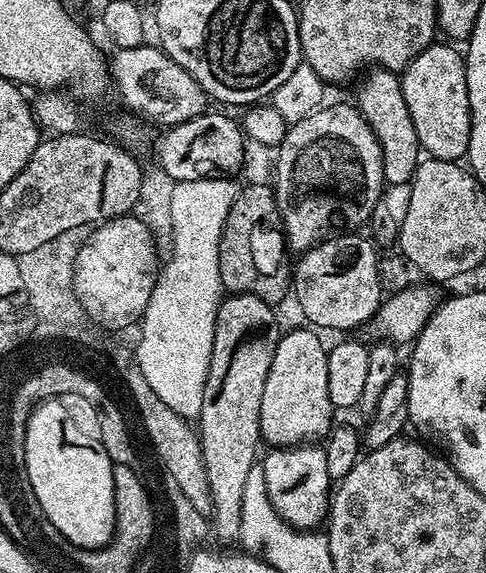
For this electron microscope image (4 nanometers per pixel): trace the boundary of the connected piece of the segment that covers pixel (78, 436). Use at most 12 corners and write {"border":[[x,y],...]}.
{"border":[[61,400],[39,402],[25,459],[71,547],[109,545],[114,462]]}

